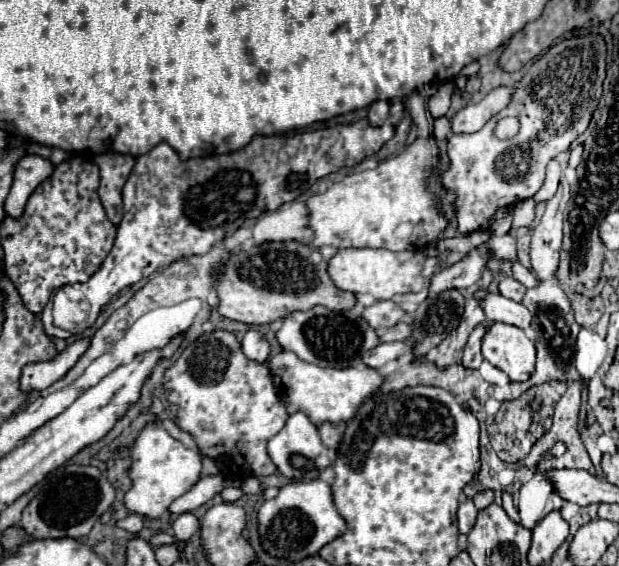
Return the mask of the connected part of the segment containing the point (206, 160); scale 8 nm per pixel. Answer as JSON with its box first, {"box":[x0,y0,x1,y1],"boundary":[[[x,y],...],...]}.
{"box":[77,102,405,321],"boundary":[[[403,102],[392,103],[389,115],[383,127],[371,127],[367,119],[361,119],[353,125],[337,125],[325,127],[317,131],[297,133],[297,135],[275,135],[275,137],[253,137],[253,141],[239,149],[237,153],[217,155],[217,157],[203,157],[203,159],[187,159],[181,161],[179,155],[167,145],[159,143],[149,153],[137,159],[127,185],[123,187],[123,219],[117,227],[117,239],[109,255],[105,257],[101,269],[85,283],[77,283],[79,289],[89,305],[93,307],[95,321],[103,305],[111,301],[121,289],[135,285],[137,281],[149,277],[161,267],[171,265],[183,257],[191,255],[205,255],[217,241],[235,233],[247,219],[255,219],[265,211],[273,211],[287,201],[297,199],[305,193],[317,179],[341,169],[361,163],[365,157],[375,155],[391,137],[393,129],[403,119],[405,106]]]}

